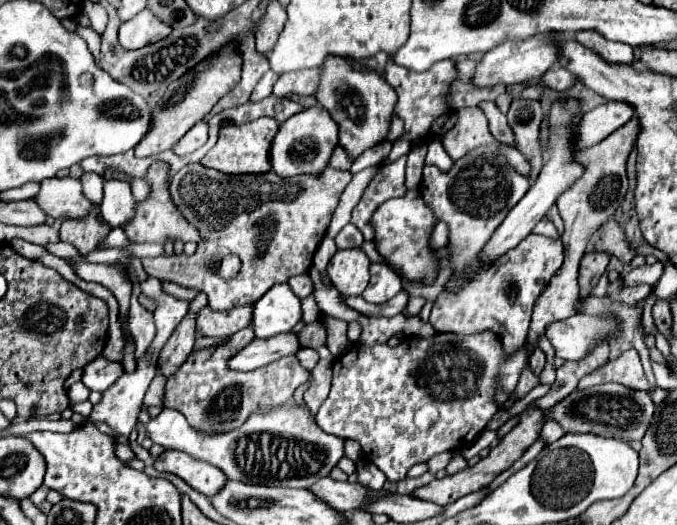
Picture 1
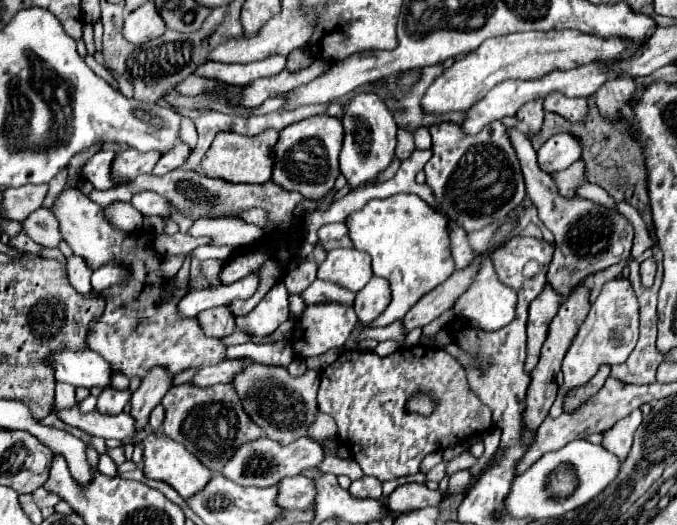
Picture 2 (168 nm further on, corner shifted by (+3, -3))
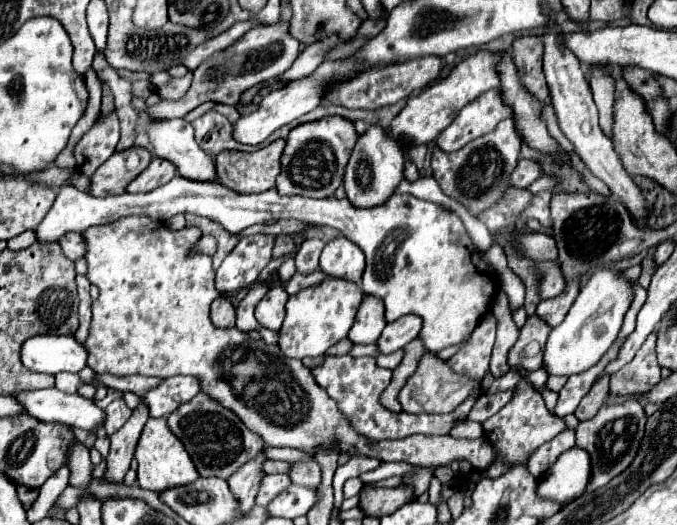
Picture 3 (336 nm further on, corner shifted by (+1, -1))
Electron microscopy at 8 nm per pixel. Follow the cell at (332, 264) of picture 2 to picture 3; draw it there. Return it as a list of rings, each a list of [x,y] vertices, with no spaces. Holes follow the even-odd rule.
[[[340,236],[324,246],[320,256],[320,270],[332,278],[358,282],[364,270],[364,254],[348,238]]]

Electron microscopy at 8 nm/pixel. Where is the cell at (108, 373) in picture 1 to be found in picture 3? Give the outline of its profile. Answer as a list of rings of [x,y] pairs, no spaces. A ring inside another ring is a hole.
[[[34,336],[22,346],[22,364],[32,372],[78,374],[86,358],[86,348],[74,336]]]

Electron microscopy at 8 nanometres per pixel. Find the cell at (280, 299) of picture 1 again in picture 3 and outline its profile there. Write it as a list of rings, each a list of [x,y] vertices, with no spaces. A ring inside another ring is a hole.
[[[276,284],[268,290],[268,294],[260,300],[260,304],[256,306],[256,320],[270,330],[280,330],[284,316],[286,316],[286,302],[288,302],[288,294],[286,290]]]

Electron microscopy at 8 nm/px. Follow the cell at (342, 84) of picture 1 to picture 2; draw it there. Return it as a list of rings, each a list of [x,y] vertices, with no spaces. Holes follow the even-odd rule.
[[[358,94],[350,104],[344,106],[346,116],[342,118],[344,124],[344,148],[340,152],[340,172],[348,180],[350,188],[358,188],[362,184],[374,182],[380,172],[384,172],[396,148],[396,132],[398,126],[394,122],[392,112],[376,94]]]

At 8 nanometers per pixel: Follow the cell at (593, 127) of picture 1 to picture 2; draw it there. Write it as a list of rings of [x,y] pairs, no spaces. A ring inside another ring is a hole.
[[[554,134],[550,140],[542,144],[538,154],[538,166],[546,172],[560,172],[574,164],[580,158],[580,142],[570,134]]]

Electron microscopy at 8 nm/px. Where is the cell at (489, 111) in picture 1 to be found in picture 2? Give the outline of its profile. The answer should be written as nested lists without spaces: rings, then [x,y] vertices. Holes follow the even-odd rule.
[[[516,128],[510,130],[510,140],[512,140],[516,156],[522,164],[526,192],[528,192],[530,200],[534,202],[534,206],[538,208],[540,220],[554,234],[556,250],[554,250],[554,258],[548,268],[548,282],[562,298],[568,298],[570,292],[578,284],[582,284],[590,274],[596,274],[600,270],[610,268],[612,264],[628,260],[632,240],[634,240],[634,228],[614,208],[606,208],[606,206],[600,206],[592,200],[584,200],[578,196],[574,196],[574,198],[562,196],[558,192],[558,186],[554,184],[554,180],[538,168],[536,150],[532,148],[530,140]],[[600,214],[602,214],[602,218],[600,218]]]

